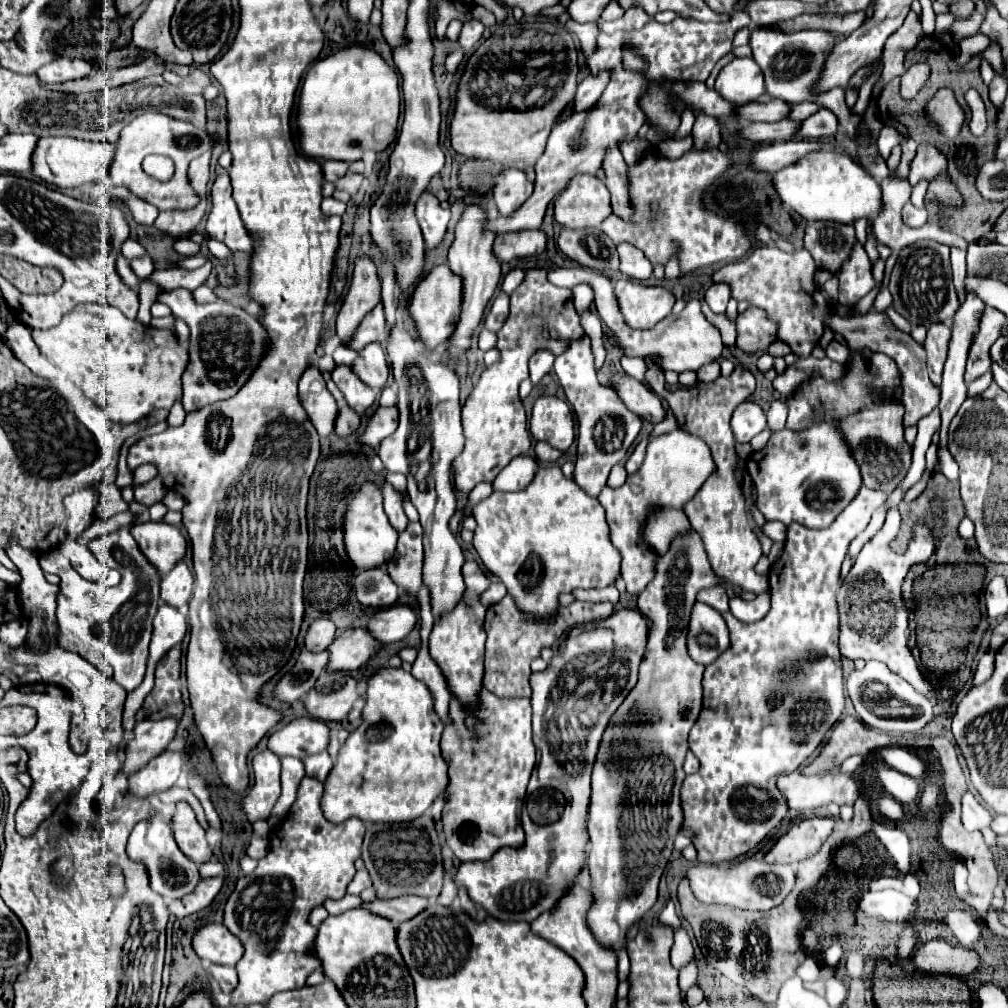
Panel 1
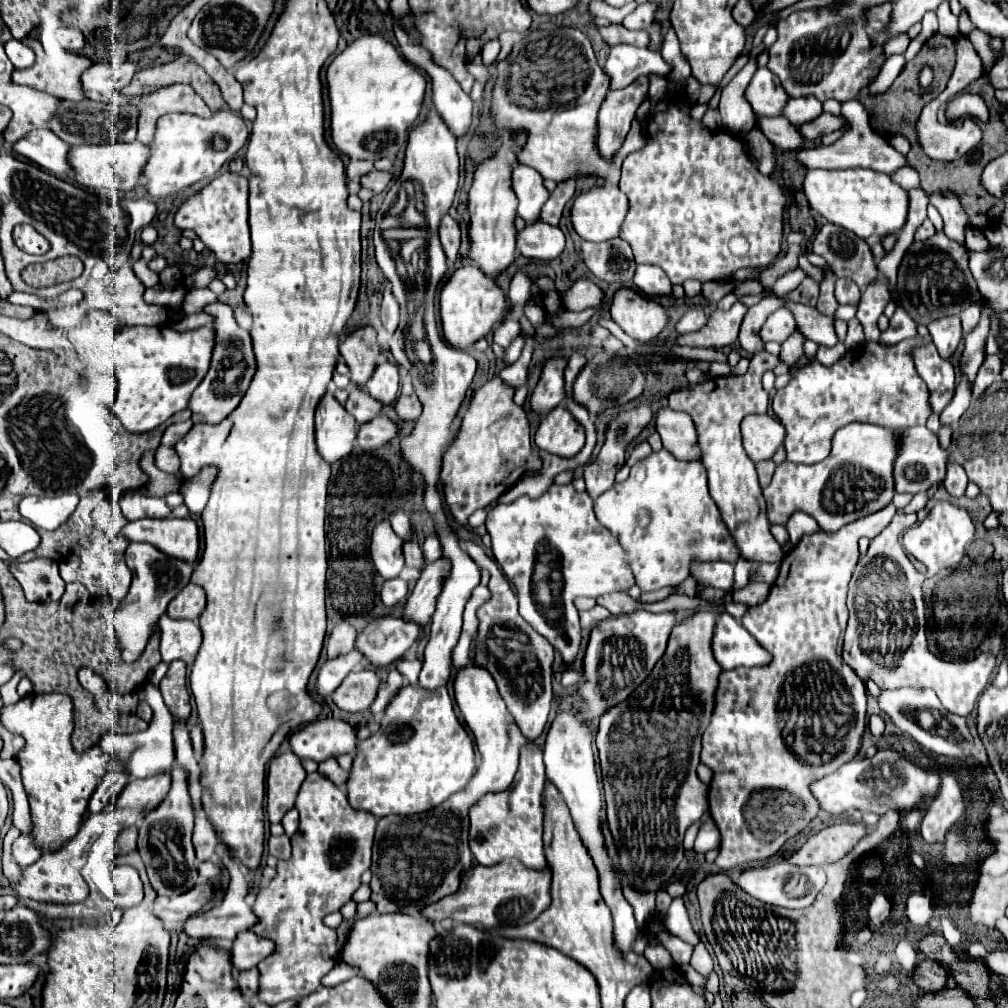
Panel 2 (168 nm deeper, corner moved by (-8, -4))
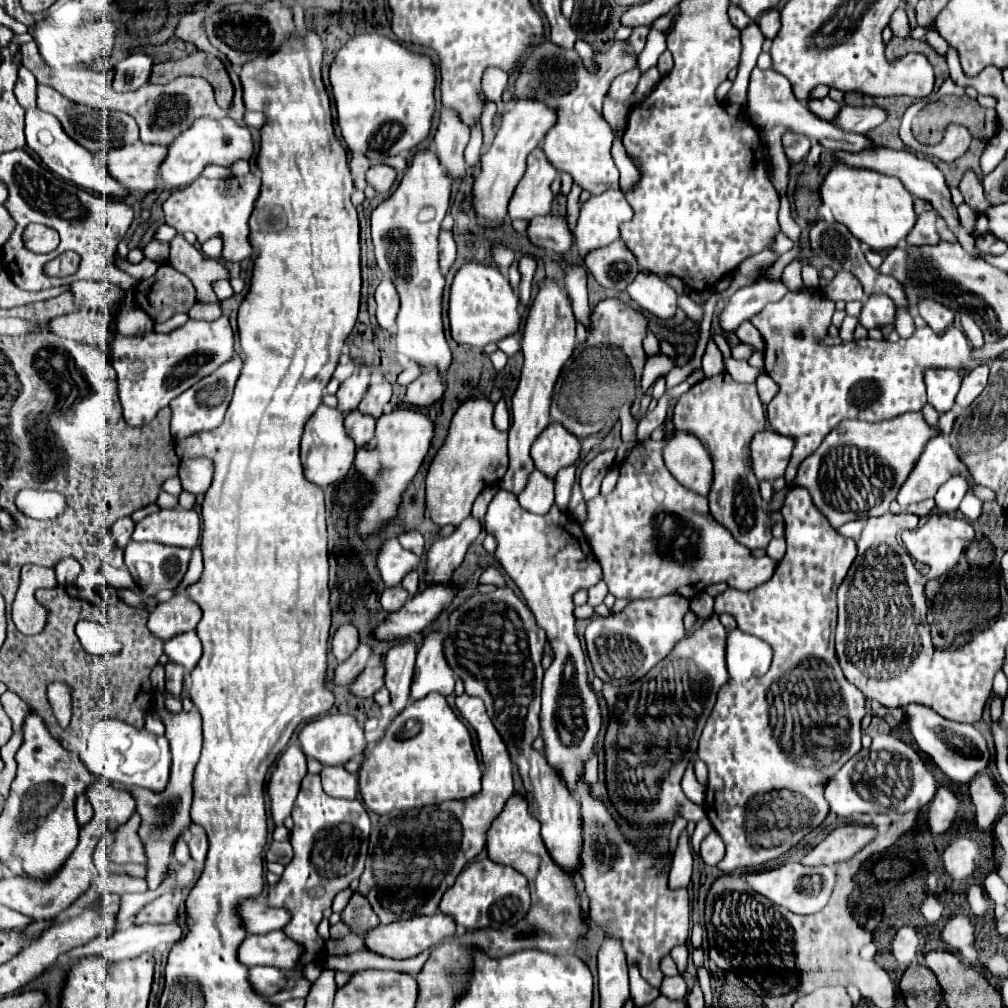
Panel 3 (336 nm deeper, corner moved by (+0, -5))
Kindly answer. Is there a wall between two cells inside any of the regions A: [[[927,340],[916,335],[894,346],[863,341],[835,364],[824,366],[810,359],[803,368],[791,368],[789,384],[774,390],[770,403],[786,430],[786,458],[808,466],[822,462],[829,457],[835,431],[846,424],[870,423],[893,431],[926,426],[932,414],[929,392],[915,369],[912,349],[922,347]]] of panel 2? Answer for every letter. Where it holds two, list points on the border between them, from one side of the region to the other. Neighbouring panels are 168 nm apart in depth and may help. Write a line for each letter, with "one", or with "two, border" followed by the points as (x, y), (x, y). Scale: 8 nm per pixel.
A: one

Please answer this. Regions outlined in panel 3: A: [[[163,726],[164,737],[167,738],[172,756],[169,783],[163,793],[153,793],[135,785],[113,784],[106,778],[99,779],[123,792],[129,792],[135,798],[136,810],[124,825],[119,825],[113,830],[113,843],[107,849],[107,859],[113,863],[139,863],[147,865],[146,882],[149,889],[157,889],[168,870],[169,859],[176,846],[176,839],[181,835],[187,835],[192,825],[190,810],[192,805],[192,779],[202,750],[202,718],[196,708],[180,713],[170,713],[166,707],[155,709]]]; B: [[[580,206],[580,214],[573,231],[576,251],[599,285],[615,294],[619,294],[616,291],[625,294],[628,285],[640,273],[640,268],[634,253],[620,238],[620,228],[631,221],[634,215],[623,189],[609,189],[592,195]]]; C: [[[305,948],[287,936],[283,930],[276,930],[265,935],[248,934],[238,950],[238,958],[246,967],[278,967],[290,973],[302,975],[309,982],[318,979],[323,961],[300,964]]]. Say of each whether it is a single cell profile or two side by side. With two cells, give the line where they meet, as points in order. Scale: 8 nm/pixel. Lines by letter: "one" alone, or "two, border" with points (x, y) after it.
A: two, border (136, 809), (141, 820), (137, 833), (143, 843), (147, 859), (146, 863)
B: two, border (620, 238), (600, 248), (594, 248), (584, 258)
C: one

